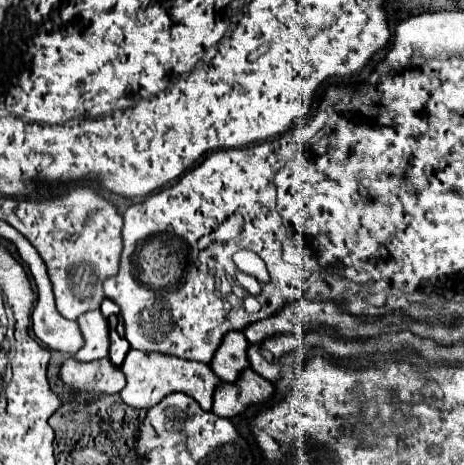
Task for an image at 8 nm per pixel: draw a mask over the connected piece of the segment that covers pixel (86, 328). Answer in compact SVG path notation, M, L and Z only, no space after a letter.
M99 310L83 314L79 320L79 330L83 336L83 346L73 356L77 362L93 362L107 356L109 338L107 338L107 320Z

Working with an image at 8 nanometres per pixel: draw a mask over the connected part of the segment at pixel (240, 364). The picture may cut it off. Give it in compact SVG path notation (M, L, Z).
M227 334L227 338L223 338L223 346L219 346L219 350L215 352L211 370L215 370L221 380L235 384L239 380L239 374L249 368L247 348L249 340L245 338L245 334Z

